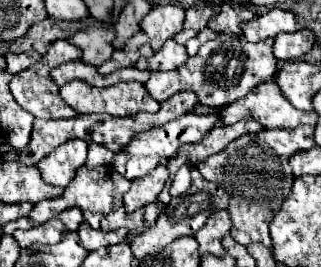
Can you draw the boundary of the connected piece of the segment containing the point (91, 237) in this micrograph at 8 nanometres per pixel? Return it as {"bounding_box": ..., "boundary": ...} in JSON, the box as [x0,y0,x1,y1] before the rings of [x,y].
{"bounding_box":[78,221,126,251],"boundary":[[[86,221],[80,225],[78,235],[80,235],[80,245],[86,251],[96,251],[102,249],[106,245],[114,245],[126,239],[126,229],[118,229],[118,231],[102,231],[102,229],[90,229],[90,225],[86,225]]]}

